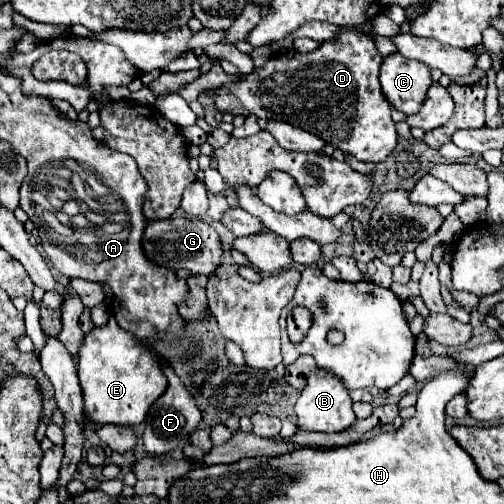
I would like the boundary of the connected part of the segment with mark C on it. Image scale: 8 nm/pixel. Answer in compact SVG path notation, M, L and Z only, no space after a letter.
M392 53L382 61L380 83L384 97L394 109L414 115L422 107L426 91L432 85L430 67L406 59L400 53Z

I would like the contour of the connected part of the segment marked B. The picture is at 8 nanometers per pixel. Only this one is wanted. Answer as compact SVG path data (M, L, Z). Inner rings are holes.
M322 369L314 371L308 377L306 387L300 393L300 399L296 403L296 415L298 415L298 427L304 431L322 431L322 433L338 433L348 429L354 421L356 415L352 411L352 399L338 381L338 377L330 377L330 373L322 373Z

